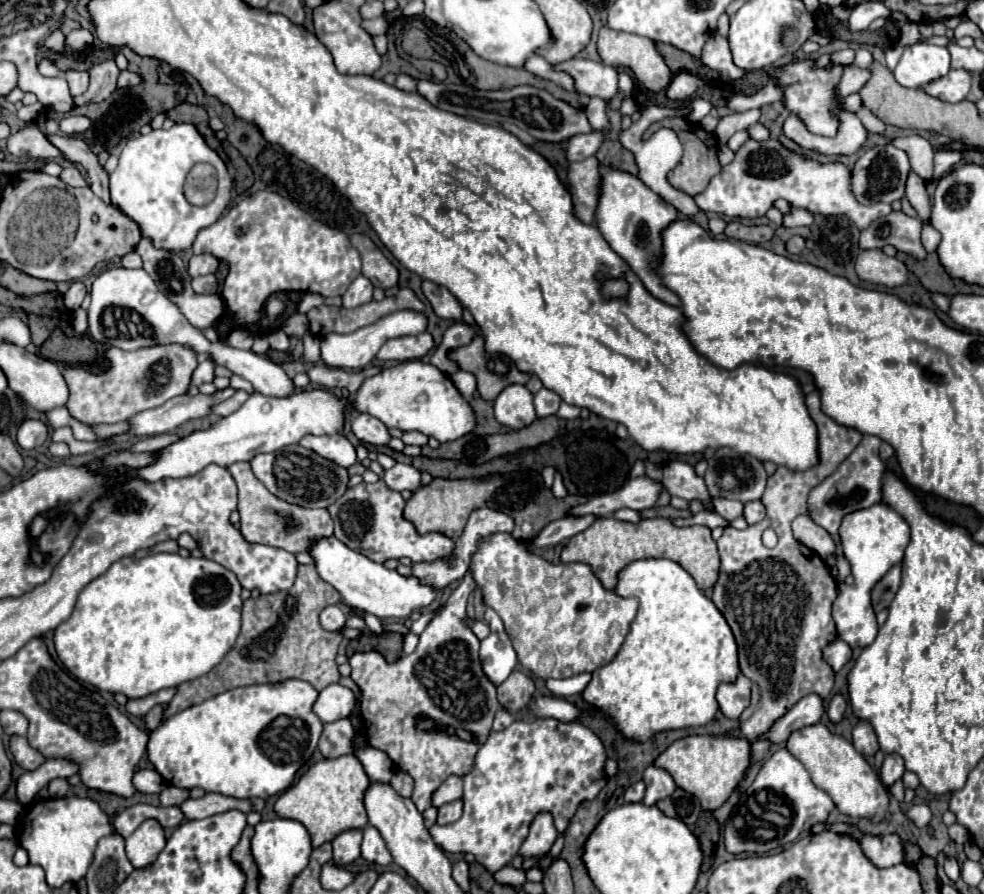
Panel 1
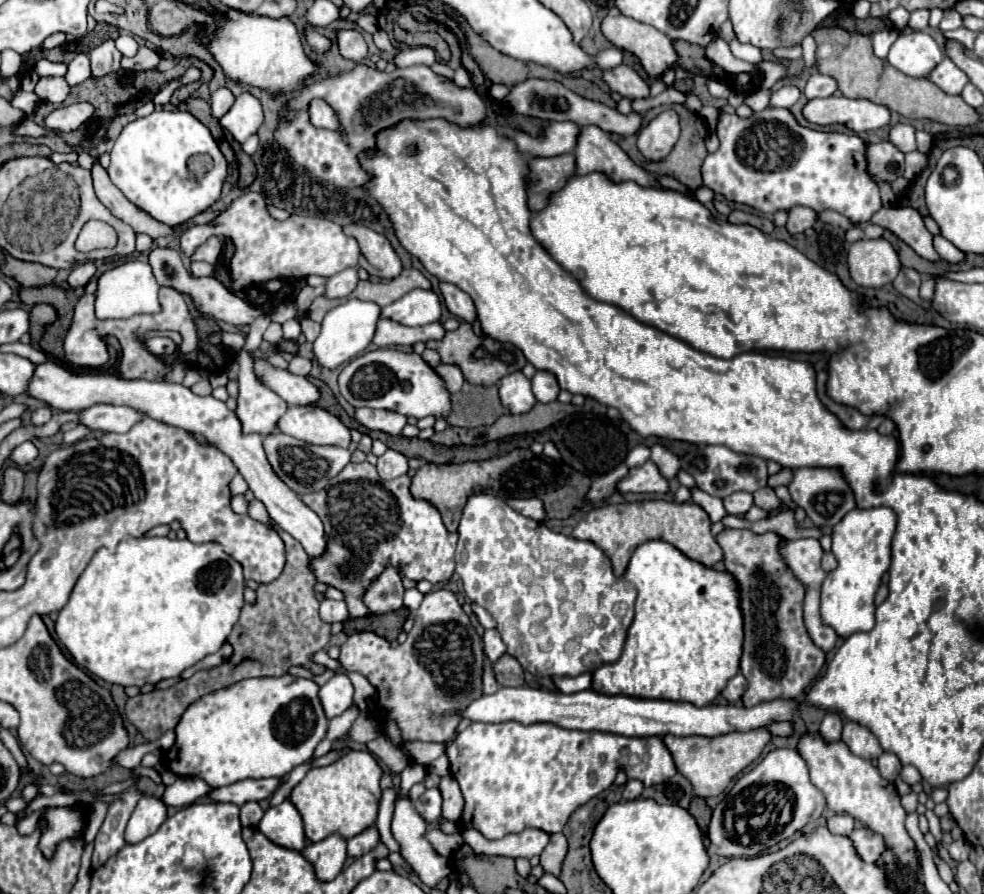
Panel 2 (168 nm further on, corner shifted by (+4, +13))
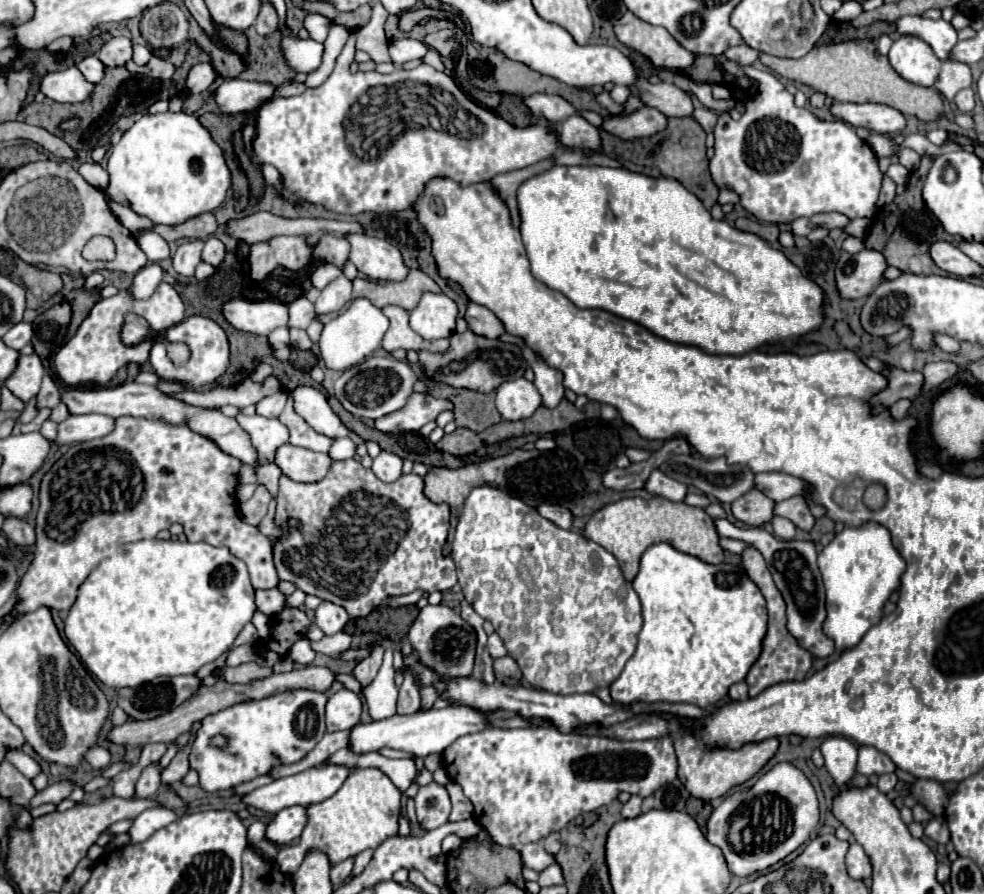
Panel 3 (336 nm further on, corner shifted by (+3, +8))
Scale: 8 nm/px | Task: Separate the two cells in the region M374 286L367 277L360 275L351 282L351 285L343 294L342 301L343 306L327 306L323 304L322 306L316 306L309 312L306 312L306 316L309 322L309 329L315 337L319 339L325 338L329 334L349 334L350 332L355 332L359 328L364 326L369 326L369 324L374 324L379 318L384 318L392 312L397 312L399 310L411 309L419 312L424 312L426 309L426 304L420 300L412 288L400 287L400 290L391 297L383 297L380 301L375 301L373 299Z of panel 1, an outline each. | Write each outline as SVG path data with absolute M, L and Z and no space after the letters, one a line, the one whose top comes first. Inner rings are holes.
M360 275L351 282L351 285L343 294L343 308L356 308L373 299L374 286L367 277Z
M400 287L400 290L395 296L383 297L380 301L371 299L371 301L366 302L366 304L357 306L356 308L337 308L337 306L327 306L326 304L323 304L322 306L316 306L312 310L309 310L309 312L306 312L309 322L308 331L313 333L315 337L319 337L319 339L323 339L325 336L333 333L349 334L350 332L359 330L359 328L369 326L369 324L374 324L379 318L384 318L384 316L388 316L388 314L391 314L392 312L406 309L424 312L426 309L425 305L426 304L415 295L412 288L409 287Z

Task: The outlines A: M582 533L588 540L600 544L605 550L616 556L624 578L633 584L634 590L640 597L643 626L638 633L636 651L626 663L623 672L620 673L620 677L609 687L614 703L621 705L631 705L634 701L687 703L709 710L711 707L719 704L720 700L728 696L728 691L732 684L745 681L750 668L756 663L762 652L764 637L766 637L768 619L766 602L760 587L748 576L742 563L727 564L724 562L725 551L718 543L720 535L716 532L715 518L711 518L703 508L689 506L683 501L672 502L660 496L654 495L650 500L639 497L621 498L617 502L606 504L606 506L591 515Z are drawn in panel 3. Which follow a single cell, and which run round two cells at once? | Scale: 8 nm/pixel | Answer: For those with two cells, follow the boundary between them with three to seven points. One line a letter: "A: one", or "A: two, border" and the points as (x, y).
A: two, border (723, 561), (708, 563), (660, 541), (653, 543), (641, 555), (632, 582)

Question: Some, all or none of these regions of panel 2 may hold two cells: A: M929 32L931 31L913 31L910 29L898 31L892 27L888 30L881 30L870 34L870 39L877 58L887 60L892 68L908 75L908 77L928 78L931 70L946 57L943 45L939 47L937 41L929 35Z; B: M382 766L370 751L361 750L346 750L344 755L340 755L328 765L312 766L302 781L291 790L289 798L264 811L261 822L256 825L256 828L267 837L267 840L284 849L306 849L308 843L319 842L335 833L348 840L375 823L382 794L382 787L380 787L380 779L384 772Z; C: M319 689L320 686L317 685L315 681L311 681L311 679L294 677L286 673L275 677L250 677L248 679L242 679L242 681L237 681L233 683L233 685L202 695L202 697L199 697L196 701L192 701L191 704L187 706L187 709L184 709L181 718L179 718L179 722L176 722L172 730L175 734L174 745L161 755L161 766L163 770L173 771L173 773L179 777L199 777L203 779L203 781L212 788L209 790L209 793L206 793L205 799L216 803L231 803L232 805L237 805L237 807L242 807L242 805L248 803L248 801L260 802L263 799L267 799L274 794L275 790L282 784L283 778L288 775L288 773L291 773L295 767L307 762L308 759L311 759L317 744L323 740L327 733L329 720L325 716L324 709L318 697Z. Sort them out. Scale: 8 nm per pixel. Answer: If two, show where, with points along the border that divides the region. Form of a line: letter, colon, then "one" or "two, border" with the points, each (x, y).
A: two, border (900, 31), (888, 50), (886, 59)
B: two, border (289, 798), (288, 800), (301, 816), (304, 837), (309, 842)
C: two, border (282, 779), (280, 777), (245, 778), (212, 788)

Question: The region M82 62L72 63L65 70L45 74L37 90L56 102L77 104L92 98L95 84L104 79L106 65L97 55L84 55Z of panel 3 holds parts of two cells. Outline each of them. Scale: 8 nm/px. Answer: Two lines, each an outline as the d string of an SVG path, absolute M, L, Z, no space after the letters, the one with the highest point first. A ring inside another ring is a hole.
M84 55L82 56L84 60L82 62L76 62L77 68L80 72L84 74L84 77L89 80L89 82L98 84L102 79L104 79L104 73L106 65L98 59L97 55Z
M76 63L65 70L45 74L39 84L42 86L37 90L60 103L77 104L89 100L95 93L95 83L84 77Z

